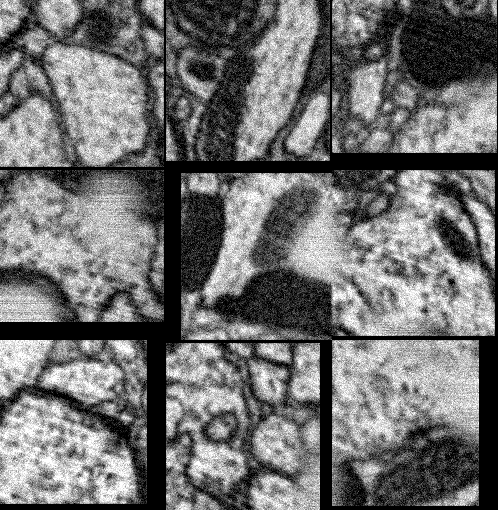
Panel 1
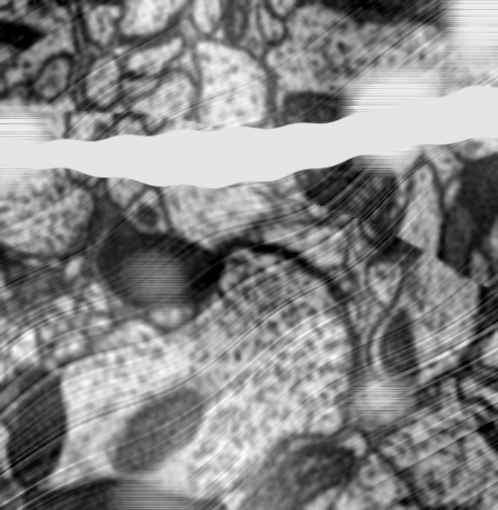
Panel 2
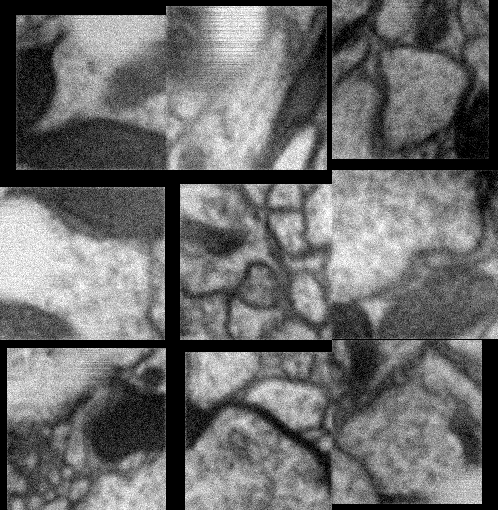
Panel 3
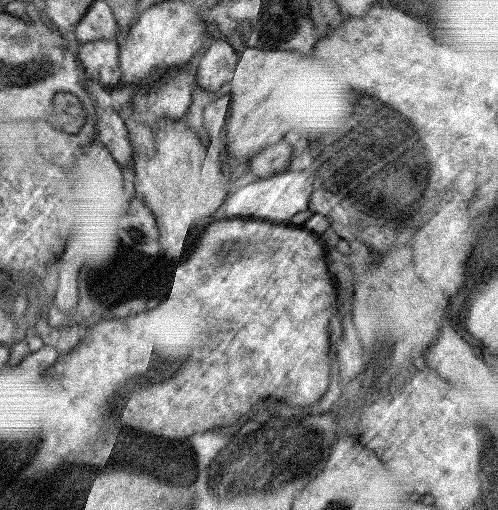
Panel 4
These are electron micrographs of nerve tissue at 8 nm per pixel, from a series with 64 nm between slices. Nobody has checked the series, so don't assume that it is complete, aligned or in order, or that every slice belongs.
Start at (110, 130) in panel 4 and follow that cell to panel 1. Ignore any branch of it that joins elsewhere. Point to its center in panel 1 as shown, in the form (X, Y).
(277, 446)

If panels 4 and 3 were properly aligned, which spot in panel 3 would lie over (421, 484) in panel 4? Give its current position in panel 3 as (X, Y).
(405, 488)

